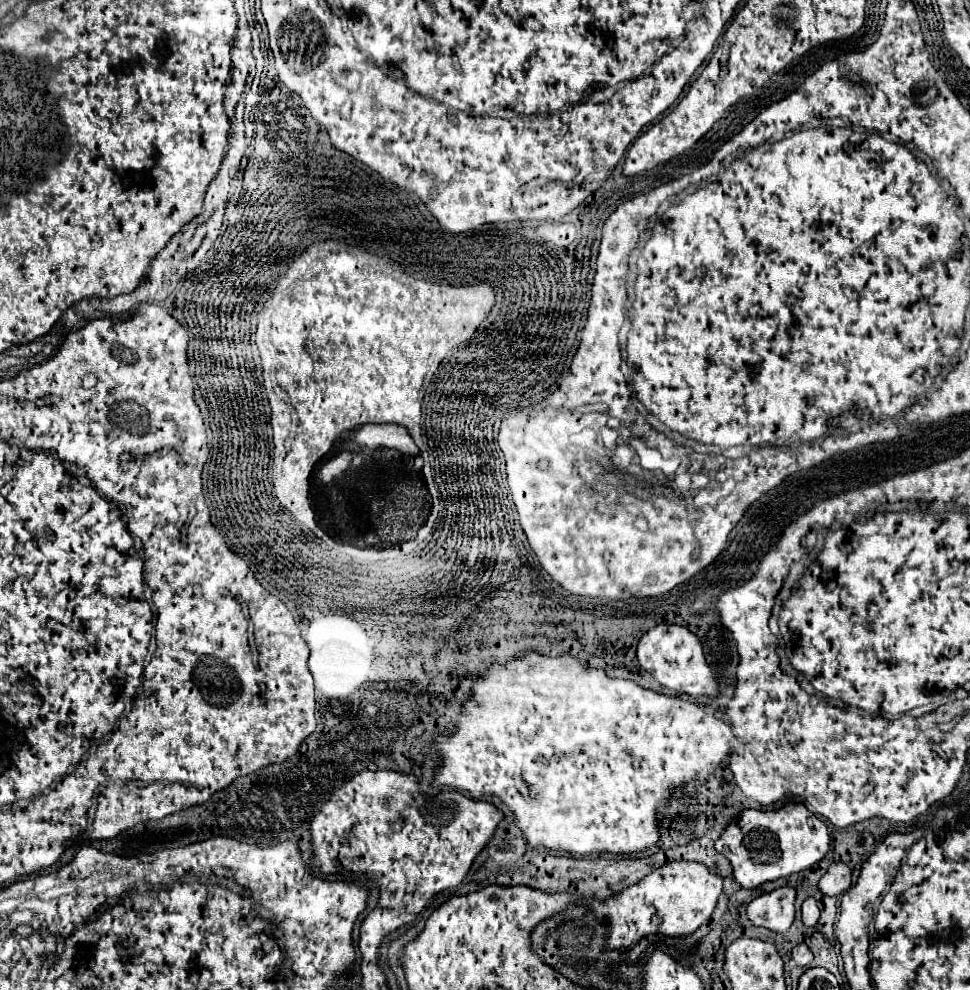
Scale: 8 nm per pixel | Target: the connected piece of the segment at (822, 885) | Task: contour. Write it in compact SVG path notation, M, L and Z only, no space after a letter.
M831 864L819 880L819 890L825 896L841 896L851 888L851 870L845 864Z

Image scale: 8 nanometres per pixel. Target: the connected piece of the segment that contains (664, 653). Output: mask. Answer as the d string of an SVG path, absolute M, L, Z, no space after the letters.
M661 624L651 628L637 646L639 664L655 676L665 688L687 694L691 698L717 698L719 696L719 680L711 672L705 662L703 646L699 638L683 626L677 624Z

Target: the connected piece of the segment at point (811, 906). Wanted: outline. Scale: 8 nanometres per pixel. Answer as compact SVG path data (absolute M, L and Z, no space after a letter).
M807 898L801 906L801 916L803 916L803 924L805 926L815 926L819 920L819 908L817 908L817 900L815 898Z

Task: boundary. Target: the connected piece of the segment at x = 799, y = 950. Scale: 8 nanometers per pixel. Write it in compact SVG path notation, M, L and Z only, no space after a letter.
M797 944L797 946L791 950L791 958L795 960L797 966L807 966L807 964L813 960L813 954L811 954L811 950L809 950L805 944Z

